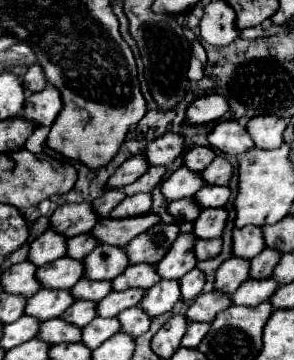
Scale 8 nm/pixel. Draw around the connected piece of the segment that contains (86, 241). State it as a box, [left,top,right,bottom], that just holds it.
[67,234,99,260]

